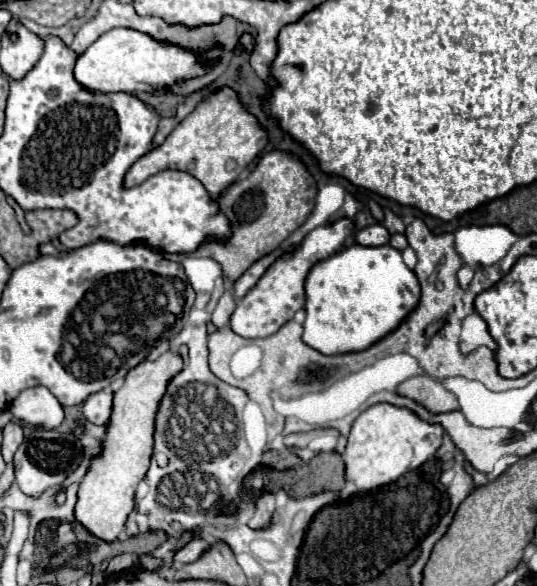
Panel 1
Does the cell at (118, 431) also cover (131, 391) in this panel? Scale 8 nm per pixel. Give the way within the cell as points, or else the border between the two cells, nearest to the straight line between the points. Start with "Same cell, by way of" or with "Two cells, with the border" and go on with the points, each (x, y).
Same cell, by way of (125, 419)

